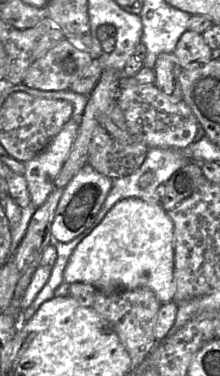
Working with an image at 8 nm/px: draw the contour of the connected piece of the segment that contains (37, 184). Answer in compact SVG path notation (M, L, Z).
M70 119L51 143L35 158L24 163L30 202L39 208L53 190L55 180L73 146L78 123Z

